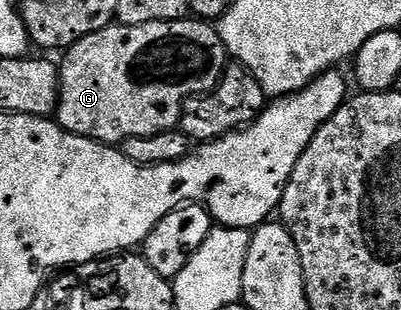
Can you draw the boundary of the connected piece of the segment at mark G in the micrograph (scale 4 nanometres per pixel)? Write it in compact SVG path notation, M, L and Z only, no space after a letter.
M179 19L177 21L153 21L152 23L140 23L139 25L119 25L117 23L104 27L100 31L96 31L92 35L84 35L84 39L80 39L75 45L71 45L65 50L66 57L57 66L58 70L58 107L56 110L56 123L65 133L71 133L77 137L87 137L89 141L97 141L103 145L111 147L121 146L123 141L130 137L148 137L157 133L168 133L178 129L178 120L182 117L182 106L185 105L189 97L196 97L205 94L207 91L213 90L216 85L216 76L214 77L214 69L210 66L210 61L216 68L225 70L227 68L228 54L217 40L211 39L205 45L202 40L206 36L211 36L212 29L209 24L203 23L198 19Z

